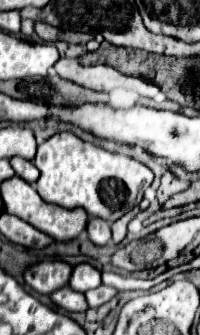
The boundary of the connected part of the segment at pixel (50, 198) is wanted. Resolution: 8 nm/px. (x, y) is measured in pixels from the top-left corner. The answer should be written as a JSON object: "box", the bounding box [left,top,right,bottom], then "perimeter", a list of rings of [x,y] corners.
{"box":[34,132,154,222],"perimeter":[[[58,132],[38,146],[34,166],[40,170],[36,190],[44,202],[64,208],[84,208],[88,216],[116,222],[142,202],[144,190],[152,184],[154,172],[124,154],[104,150],[92,142],[84,142],[74,132]]]}

